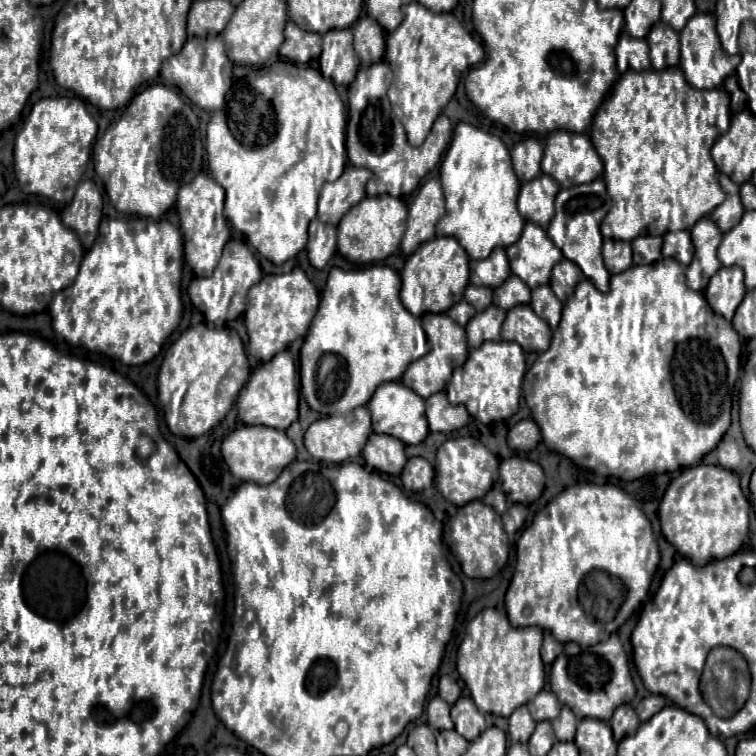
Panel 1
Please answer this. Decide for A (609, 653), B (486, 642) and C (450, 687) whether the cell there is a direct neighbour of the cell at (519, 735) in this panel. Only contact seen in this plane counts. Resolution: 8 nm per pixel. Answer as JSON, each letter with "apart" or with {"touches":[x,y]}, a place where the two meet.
{"A":"apart","B":{"touches":[516,709]},"C":"apart"}

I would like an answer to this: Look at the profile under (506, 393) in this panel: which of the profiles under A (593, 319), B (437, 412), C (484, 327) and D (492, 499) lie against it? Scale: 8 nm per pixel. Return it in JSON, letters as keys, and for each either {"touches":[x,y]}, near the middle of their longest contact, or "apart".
{"A":{"touches":[523,378]},"B":{"touches":[457,405]},"C":{"touches":[483,343]},"D":"apart"}

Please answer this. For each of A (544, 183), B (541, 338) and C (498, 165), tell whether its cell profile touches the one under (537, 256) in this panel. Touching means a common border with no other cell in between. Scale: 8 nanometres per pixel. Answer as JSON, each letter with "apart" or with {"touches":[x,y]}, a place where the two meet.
{"A":{"touches":[536,223]},"B":"apart","C":{"touches":[519,236]}}

